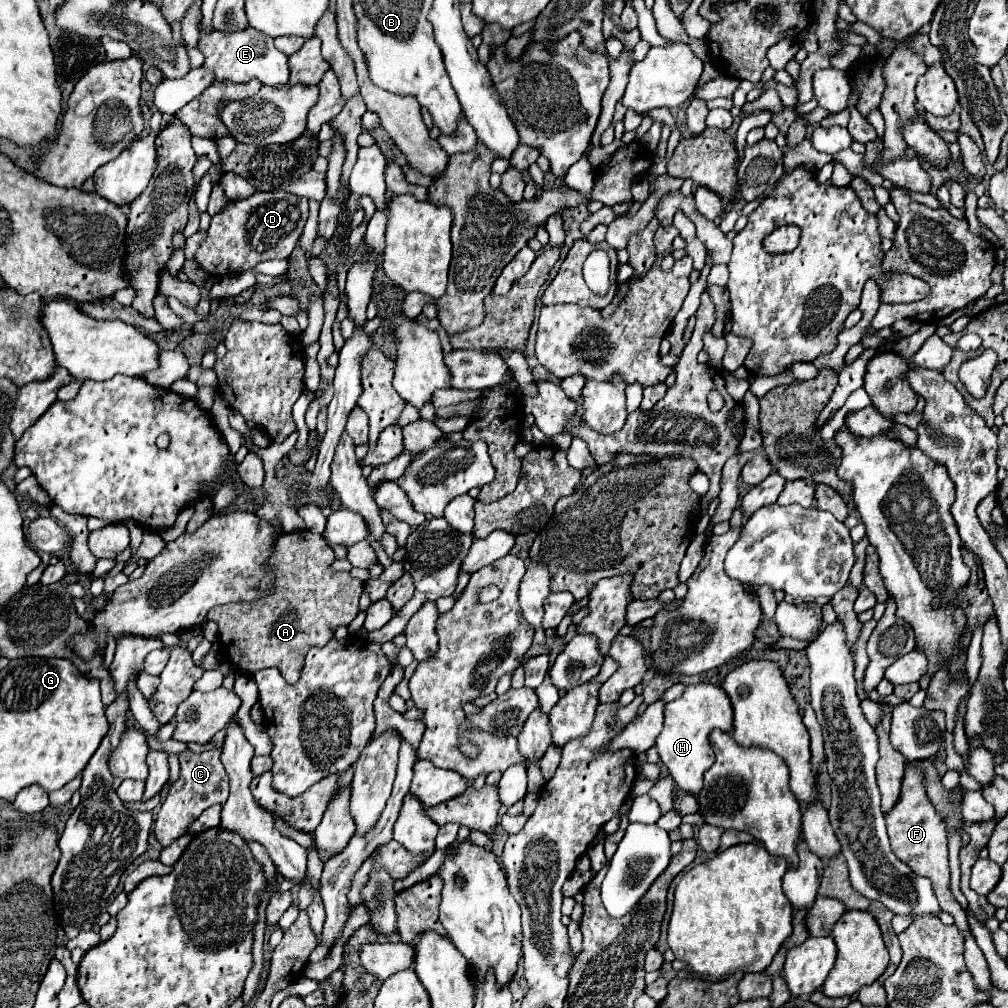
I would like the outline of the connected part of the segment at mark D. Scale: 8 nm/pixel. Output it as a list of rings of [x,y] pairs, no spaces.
[[[276,190],[276,192],[258,192],[246,200],[232,202],[224,212],[212,218],[212,224],[206,232],[206,238],[200,242],[194,258],[210,276],[240,274],[252,270],[264,260],[286,260],[298,238],[302,236],[304,224],[308,220],[308,200]]]

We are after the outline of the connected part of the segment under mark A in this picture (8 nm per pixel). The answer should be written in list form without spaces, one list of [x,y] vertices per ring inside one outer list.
[[[300,530],[300,532],[292,532],[292,534],[282,534],[278,538],[274,556],[270,560],[270,564],[276,570],[276,588],[274,594],[264,596],[256,602],[250,604],[226,604],[226,606],[214,606],[208,612],[208,618],[214,620],[218,624],[218,636],[220,636],[220,644],[224,646],[230,664],[242,672],[242,674],[254,674],[258,670],[264,668],[278,668],[280,674],[284,676],[284,680],[288,684],[294,684],[300,678],[302,666],[304,666],[304,658],[306,652],[312,646],[322,646],[326,644],[332,636],[334,630],[340,624],[352,622],[354,616],[358,614],[358,600],[360,594],[364,590],[364,584],[356,578],[350,576],[350,572],[336,572],[332,570],[332,562],[336,560],[334,550],[322,540],[322,534],[314,534],[310,530]]]

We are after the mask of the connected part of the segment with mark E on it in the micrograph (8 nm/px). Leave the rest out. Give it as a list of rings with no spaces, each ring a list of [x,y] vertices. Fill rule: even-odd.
[[[248,28],[244,32],[236,34],[224,34],[214,30],[212,34],[202,32],[200,46],[202,54],[206,56],[204,68],[212,70],[216,74],[216,80],[234,80],[234,82],[248,82],[252,78],[258,78],[266,86],[280,86],[288,84],[290,68],[288,68],[288,56],[278,52],[274,46],[274,40],[254,28]]]

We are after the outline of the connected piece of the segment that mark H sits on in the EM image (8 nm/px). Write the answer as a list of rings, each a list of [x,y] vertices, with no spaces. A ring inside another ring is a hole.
[[[706,682],[690,684],[680,698],[666,704],[664,730],[658,734],[654,746],[680,790],[696,794],[702,788],[702,776],[714,764],[714,752],[708,742],[708,734],[714,728],[724,732],[732,730],[732,704],[720,686]]]

